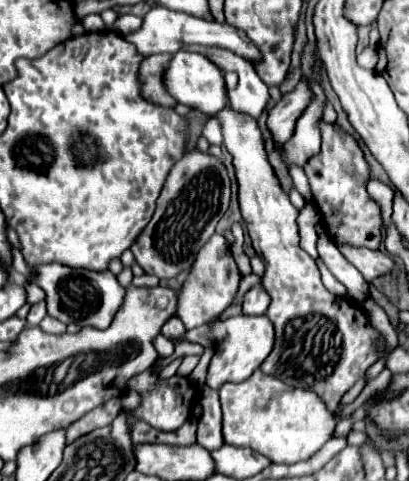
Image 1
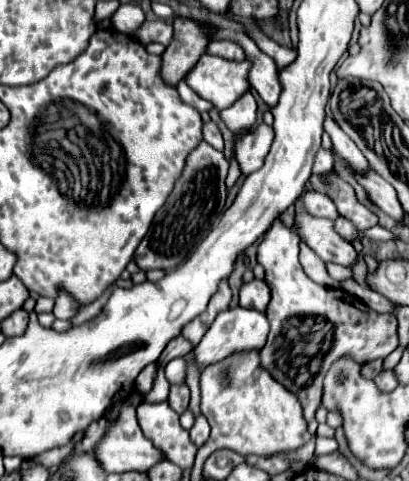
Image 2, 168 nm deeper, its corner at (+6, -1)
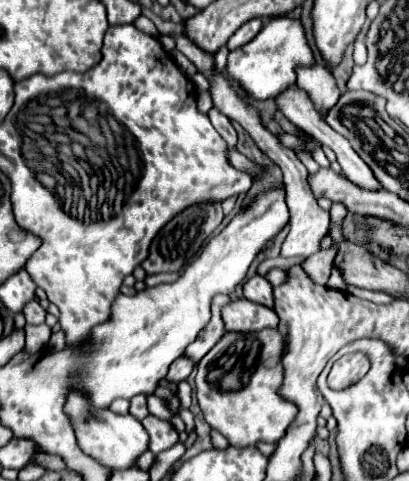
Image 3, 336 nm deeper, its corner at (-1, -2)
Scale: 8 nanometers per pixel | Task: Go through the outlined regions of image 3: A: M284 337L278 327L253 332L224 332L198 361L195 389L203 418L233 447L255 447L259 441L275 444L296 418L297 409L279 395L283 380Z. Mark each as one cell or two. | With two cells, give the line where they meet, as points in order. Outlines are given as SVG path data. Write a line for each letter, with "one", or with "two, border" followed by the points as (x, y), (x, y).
A: one

